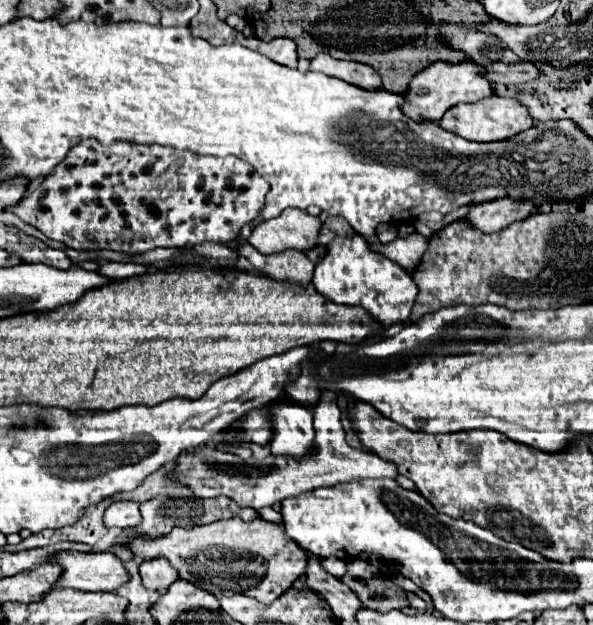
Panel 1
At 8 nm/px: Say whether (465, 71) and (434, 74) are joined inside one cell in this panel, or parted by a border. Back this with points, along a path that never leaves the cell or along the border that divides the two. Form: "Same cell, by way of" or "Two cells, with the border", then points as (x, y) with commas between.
Same cell, by way of (449, 73)

